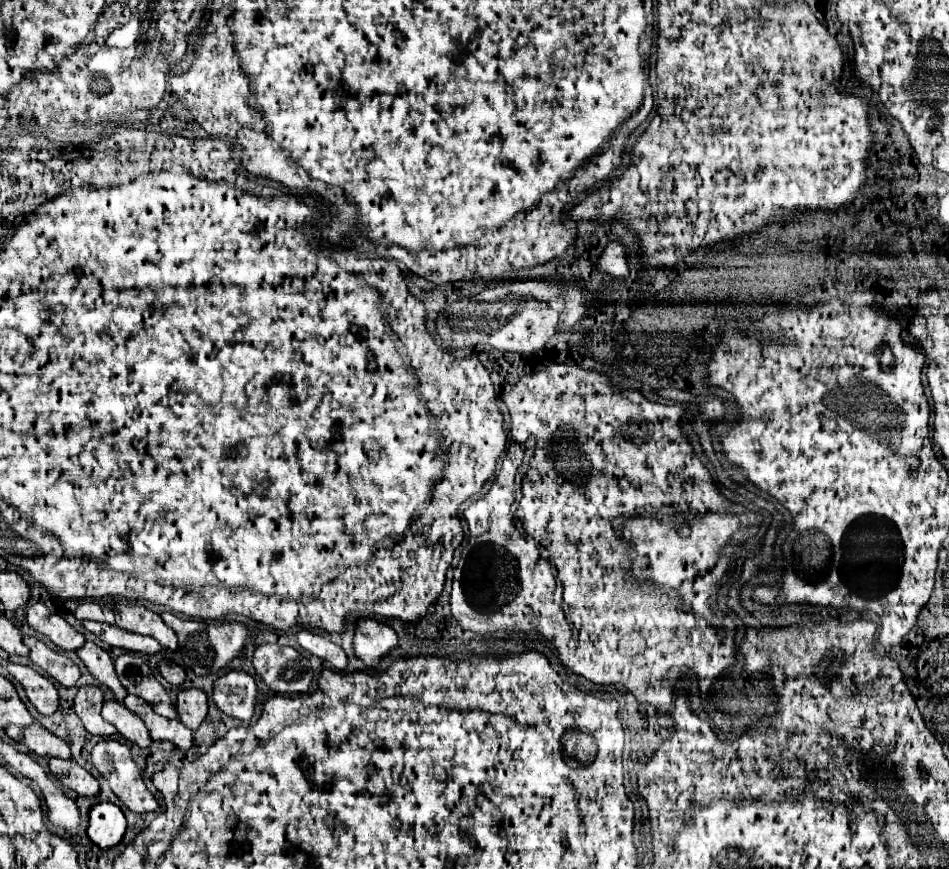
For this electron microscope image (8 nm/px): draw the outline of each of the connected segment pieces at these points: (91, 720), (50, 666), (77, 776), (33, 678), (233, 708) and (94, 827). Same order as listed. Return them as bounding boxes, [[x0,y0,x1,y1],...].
[[75,686,117,736],[25,636,81,688],[49,760,99,796],[7,664,59,716],[213,670,257,722],[87,802,127,850]]

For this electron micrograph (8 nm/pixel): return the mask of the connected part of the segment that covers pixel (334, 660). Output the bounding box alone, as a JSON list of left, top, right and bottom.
[297,630,347,670]

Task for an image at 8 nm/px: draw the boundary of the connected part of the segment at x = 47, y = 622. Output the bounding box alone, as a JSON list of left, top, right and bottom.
[25,602,85,652]

